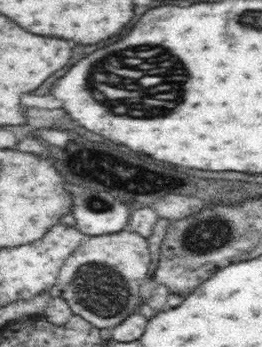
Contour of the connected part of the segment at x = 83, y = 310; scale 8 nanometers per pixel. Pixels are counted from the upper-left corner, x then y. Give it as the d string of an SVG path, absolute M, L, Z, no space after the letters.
M124 227L115 233L88 236L67 258L50 291L55 297L65 298L73 313L95 328L117 328L132 315L141 313L139 293L143 293L143 279L151 265L151 251L147 245L149 243L143 234Z

